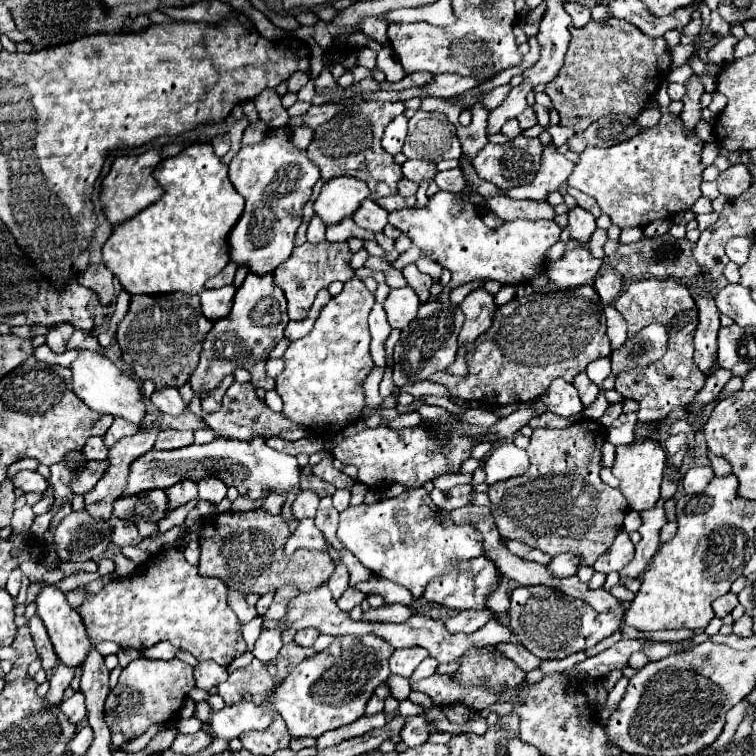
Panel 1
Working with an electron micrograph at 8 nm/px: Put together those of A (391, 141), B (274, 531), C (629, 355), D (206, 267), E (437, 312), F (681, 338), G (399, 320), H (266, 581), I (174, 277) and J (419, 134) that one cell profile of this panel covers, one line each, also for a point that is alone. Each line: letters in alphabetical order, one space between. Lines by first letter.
A
B H
C
D I
E
F
G
J

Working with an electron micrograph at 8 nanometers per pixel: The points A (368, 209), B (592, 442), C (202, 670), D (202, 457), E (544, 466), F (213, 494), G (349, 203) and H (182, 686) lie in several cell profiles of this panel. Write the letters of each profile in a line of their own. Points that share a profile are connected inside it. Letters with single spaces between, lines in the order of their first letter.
A
B E
C
D
F
G
H

